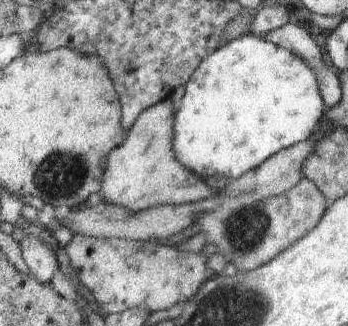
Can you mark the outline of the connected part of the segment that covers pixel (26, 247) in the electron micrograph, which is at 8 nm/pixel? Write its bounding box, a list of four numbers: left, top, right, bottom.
[20,236,59,283]

